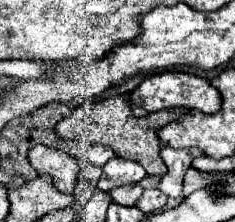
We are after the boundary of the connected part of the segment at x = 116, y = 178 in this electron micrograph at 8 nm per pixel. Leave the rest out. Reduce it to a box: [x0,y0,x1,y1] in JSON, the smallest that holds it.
[97,156,147,190]

